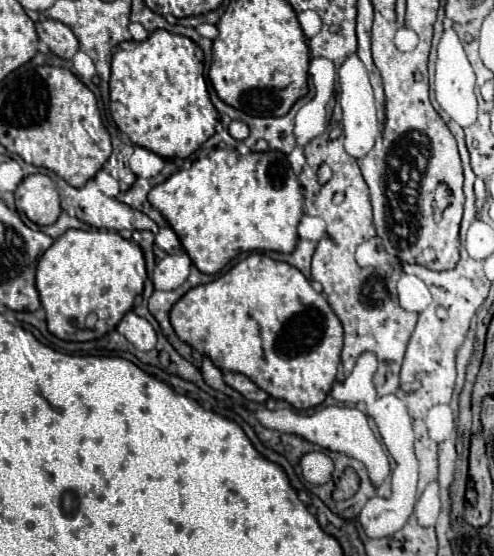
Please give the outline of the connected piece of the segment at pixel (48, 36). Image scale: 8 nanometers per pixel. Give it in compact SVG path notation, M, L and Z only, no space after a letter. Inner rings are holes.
M53 19L39 21L37 23L37 35L61 59L71 59L77 53L77 49L79 49L77 37L61 21L53 21Z

